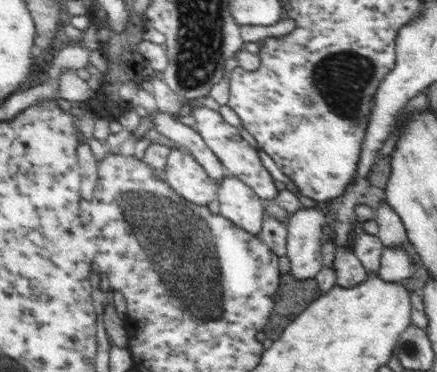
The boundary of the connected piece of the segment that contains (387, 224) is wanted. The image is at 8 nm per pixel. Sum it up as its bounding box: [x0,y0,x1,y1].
[375,201,408,251]

